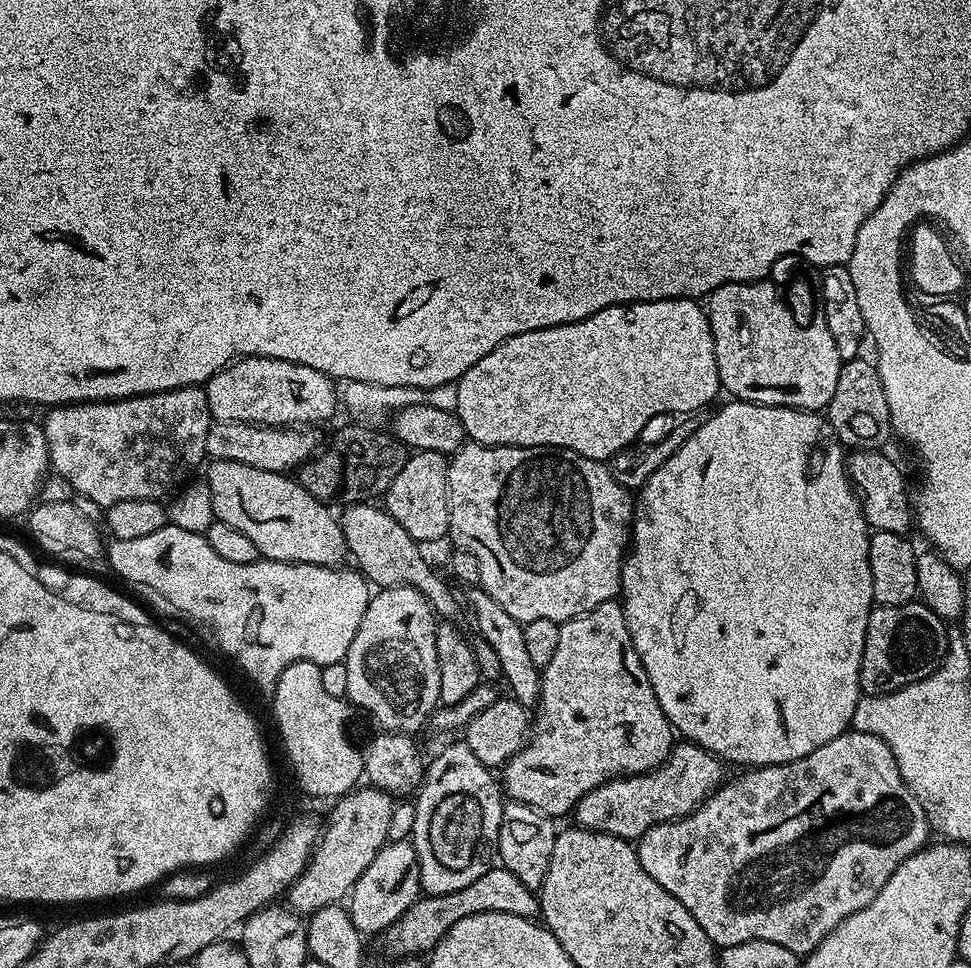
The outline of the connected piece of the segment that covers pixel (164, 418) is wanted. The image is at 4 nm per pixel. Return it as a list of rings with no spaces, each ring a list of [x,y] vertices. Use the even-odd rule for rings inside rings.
[[[200,386],[151,392],[145,396],[130,396],[126,400],[58,404],[49,407],[47,412],[42,427],[48,443],[51,471],[57,472],[73,488],[76,496],[90,498],[90,502],[102,510],[114,506],[114,502],[130,502],[130,498],[160,500],[179,489],[191,477],[188,475],[200,463],[205,463],[206,434],[213,422],[208,393]]]

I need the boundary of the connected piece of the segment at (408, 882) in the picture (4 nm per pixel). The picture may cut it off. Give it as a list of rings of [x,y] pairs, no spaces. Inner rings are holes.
[[[411,839],[389,840],[382,850],[366,866],[346,900],[346,909],[354,926],[361,934],[367,932],[383,933],[402,913],[421,895],[420,867],[418,854]]]

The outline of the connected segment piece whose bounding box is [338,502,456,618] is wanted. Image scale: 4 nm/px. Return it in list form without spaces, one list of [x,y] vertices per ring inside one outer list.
[[[372,502],[349,503],[344,513],[339,513],[340,529],[350,556],[357,560],[369,585],[381,588],[413,588],[428,600],[433,613],[440,618],[452,618],[456,612],[456,596],[448,589],[449,581],[439,576],[428,565],[423,556],[421,545],[383,507]]]

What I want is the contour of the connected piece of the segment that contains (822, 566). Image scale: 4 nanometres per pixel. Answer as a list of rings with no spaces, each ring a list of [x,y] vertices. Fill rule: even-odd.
[[[738,399],[728,403],[732,404],[722,405],[709,420],[701,419],[694,434],[690,434],[678,451],[662,462],[638,489],[630,547],[620,570],[620,590],[634,650],[646,670],[646,678],[650,678],[650,686],[654,686],[658,706],[662,706],[673,729],[679,735],[681,732],[685,741],[714,753],[721,761],[729,765],[748,764],[744,766],[755,770],[806,758],[806,754],[814,754],[818,746],[826,746],[826,742],[849,731],[862,695],[860,663],[866,626],[874,607],[874,586],[868,561],[870,529],[864,519],[861,497],[849,481],[842,445],[820,412],[751,404]]]

